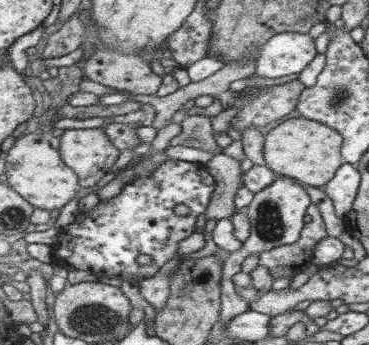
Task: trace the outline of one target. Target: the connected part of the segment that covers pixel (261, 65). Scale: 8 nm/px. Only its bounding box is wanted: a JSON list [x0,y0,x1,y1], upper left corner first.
[253,33,317,78]

